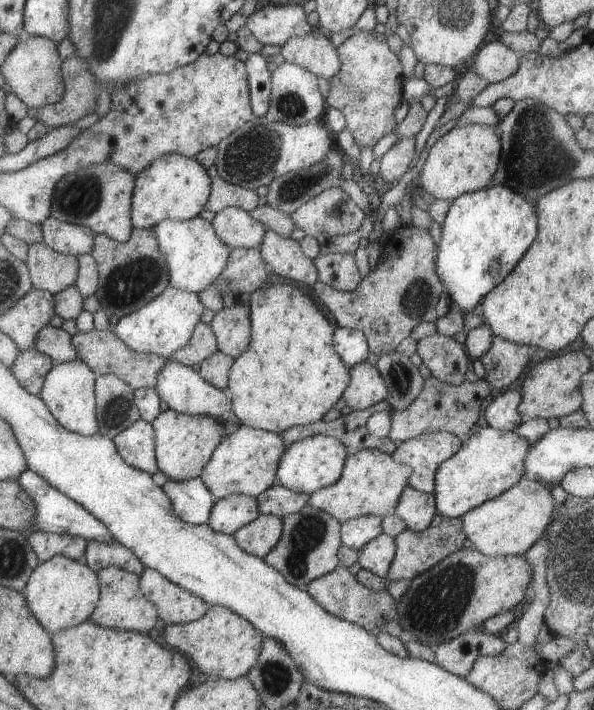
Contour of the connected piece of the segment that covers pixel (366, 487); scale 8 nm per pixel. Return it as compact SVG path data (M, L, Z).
M361 449L345 457L337 482L309 493L307 504L334 516L340 523L363 515L383 518L393 515L400 492L407 486L410 466L395 462L392 455L377 449Z

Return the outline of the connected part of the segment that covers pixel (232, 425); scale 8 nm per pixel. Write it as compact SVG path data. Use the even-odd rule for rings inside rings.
M165 359L164 365L157 371L153 390L157 393L161 402L167 404L167 408L191 416L215 417L224 424L226 434L231 434L241 426L233 414L231 399L227 398L222 390L216 389L201 378L193 368L185 366L179 361Z

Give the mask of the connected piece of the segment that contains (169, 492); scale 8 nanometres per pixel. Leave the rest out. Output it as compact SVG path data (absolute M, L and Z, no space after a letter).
M199 477L186 481L169 479L162 489L179 519L190 525L208 524L208 516L215 500Z

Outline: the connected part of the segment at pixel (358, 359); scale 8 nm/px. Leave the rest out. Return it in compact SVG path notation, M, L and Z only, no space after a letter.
M335 328L332 334L332 345L348 368L367 360L368 344L365 335L360 330Z

